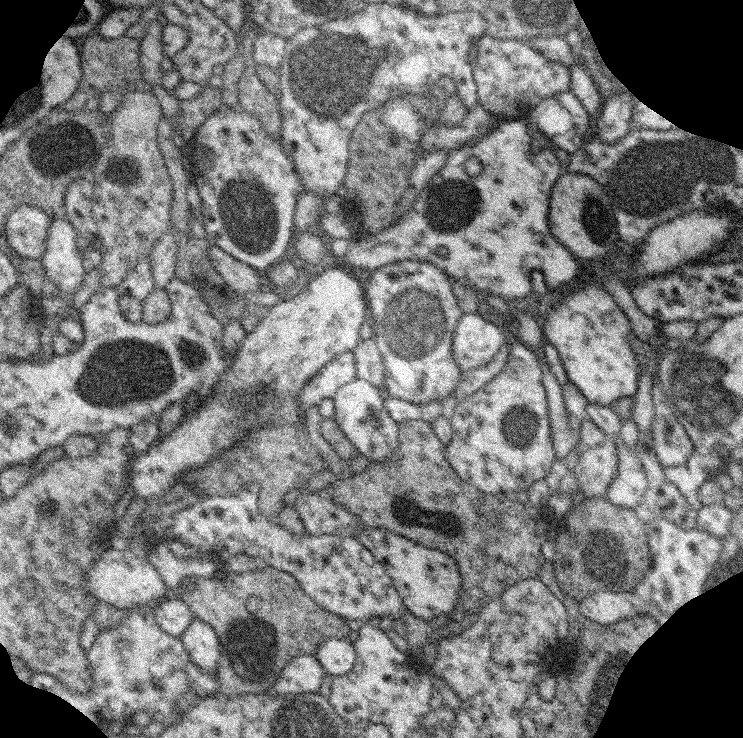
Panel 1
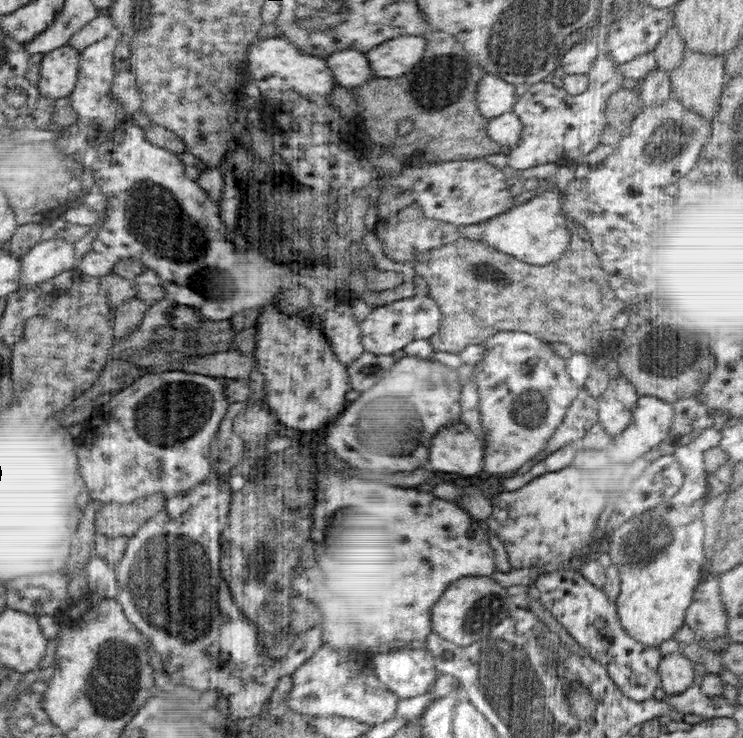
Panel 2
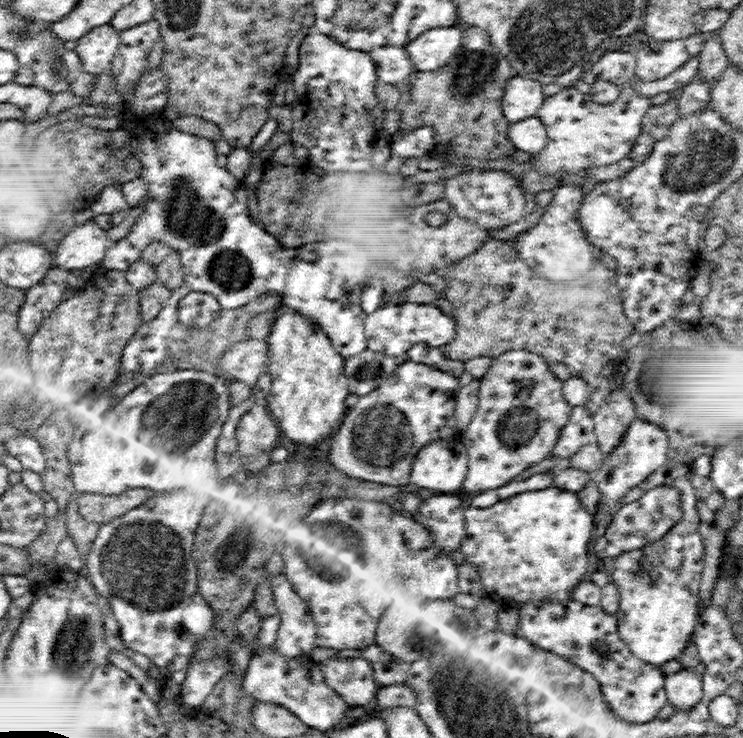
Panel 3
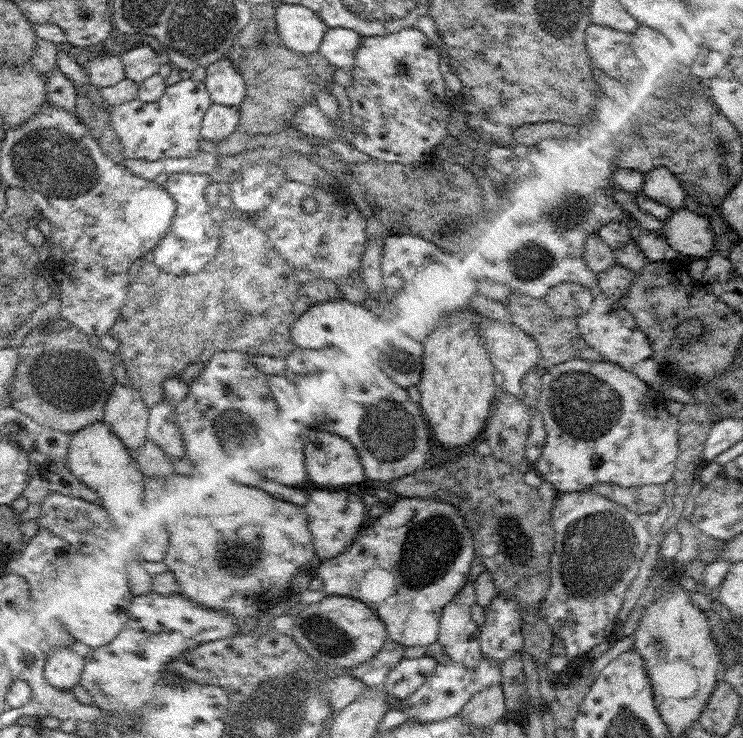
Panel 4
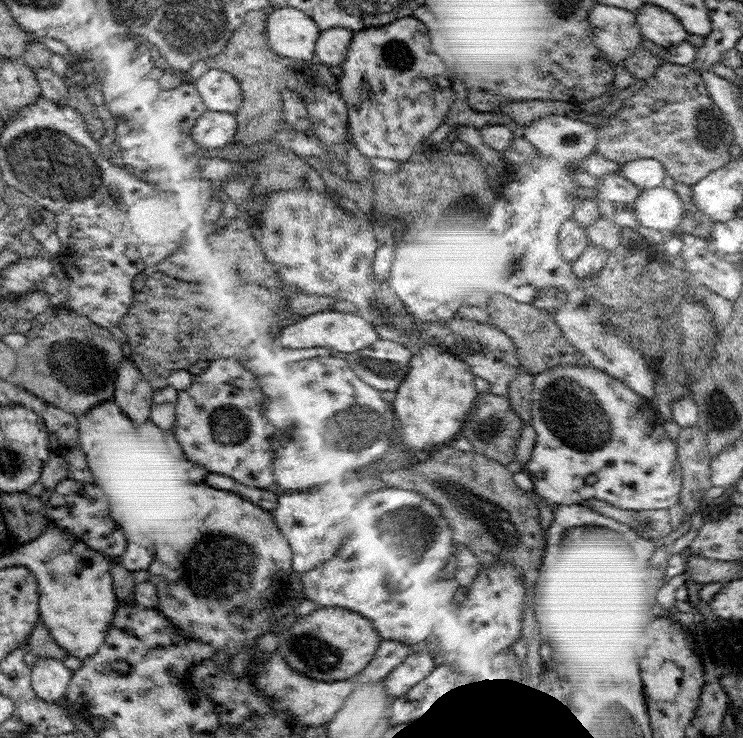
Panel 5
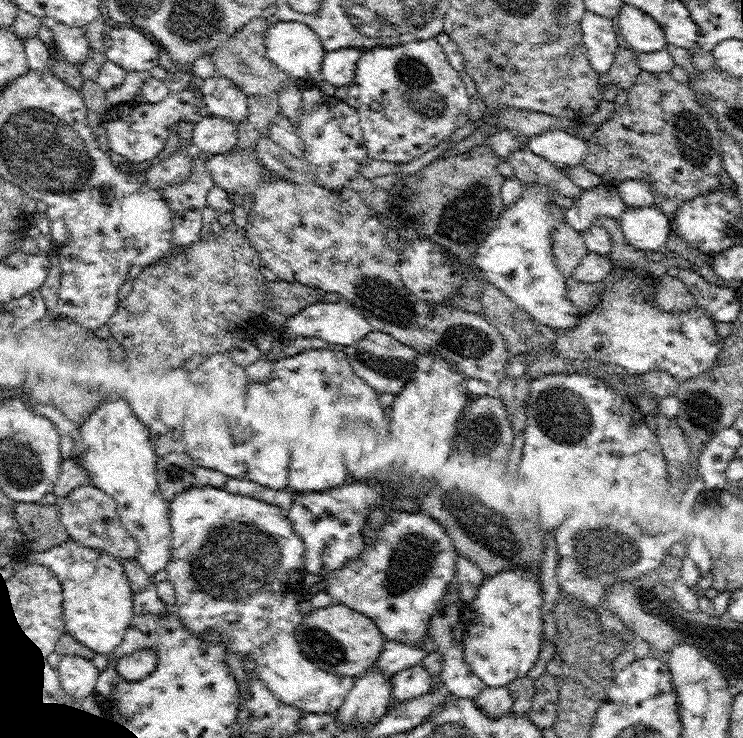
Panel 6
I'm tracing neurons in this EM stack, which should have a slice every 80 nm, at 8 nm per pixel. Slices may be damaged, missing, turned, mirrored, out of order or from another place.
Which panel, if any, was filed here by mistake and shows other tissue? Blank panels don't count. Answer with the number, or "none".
none

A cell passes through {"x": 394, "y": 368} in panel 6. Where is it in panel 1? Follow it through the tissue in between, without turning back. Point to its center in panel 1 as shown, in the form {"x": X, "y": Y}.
{"x": 368, "y": 361}

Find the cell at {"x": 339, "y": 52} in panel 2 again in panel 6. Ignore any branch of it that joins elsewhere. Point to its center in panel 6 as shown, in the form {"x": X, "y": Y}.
{"x": 338, "y": 67}

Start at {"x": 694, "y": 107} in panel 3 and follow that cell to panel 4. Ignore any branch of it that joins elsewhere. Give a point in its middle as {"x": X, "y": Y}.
{"x": 61, "y": 92}

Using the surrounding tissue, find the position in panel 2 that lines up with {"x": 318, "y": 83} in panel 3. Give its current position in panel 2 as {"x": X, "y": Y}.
{"x": 278, "y": 91}

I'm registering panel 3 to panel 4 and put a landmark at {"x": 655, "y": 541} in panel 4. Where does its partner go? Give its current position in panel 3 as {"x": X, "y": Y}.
{"x": 80, "y": 552}

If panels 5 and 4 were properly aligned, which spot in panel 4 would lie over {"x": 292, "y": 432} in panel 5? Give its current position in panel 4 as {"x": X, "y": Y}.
{"x": 316, "y": 423}

